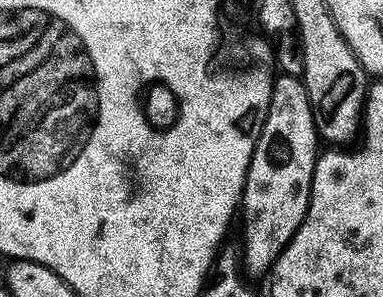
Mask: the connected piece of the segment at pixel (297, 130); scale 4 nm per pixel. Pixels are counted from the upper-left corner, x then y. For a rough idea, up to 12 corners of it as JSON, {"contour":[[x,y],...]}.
{"contour":[[304,78],[273,84],[245,182],[243,267],[268,276],[313,200]]}

